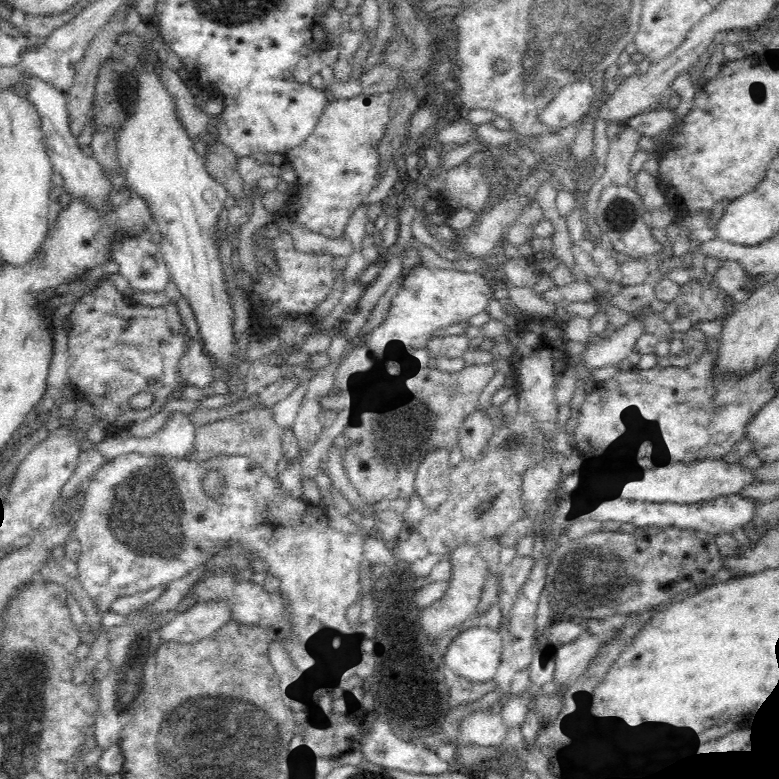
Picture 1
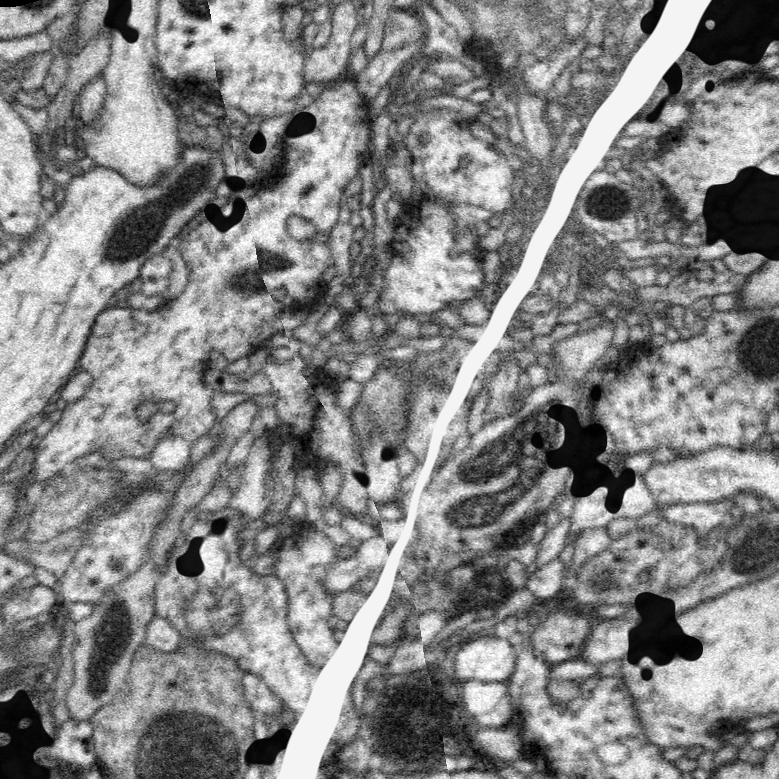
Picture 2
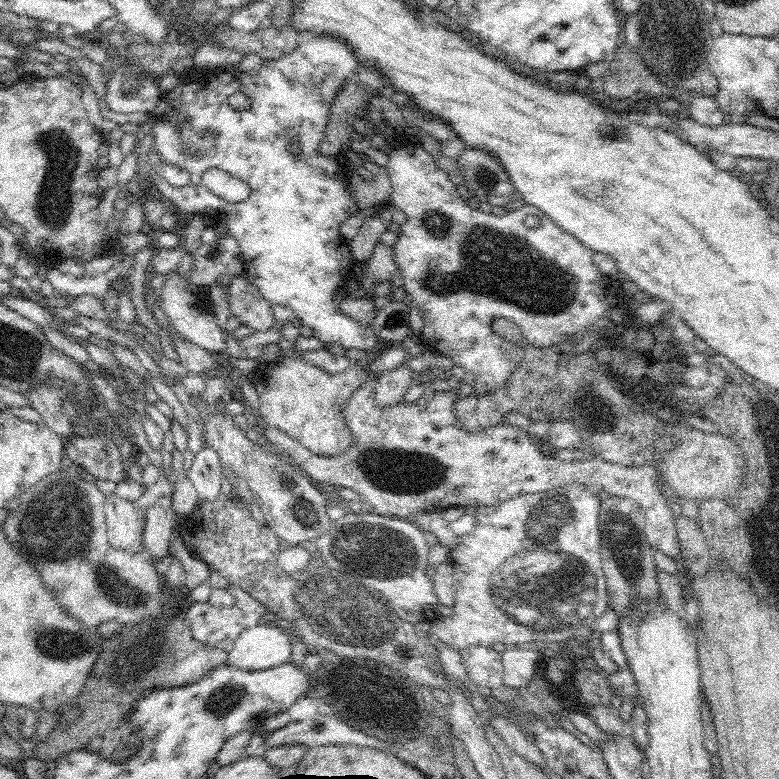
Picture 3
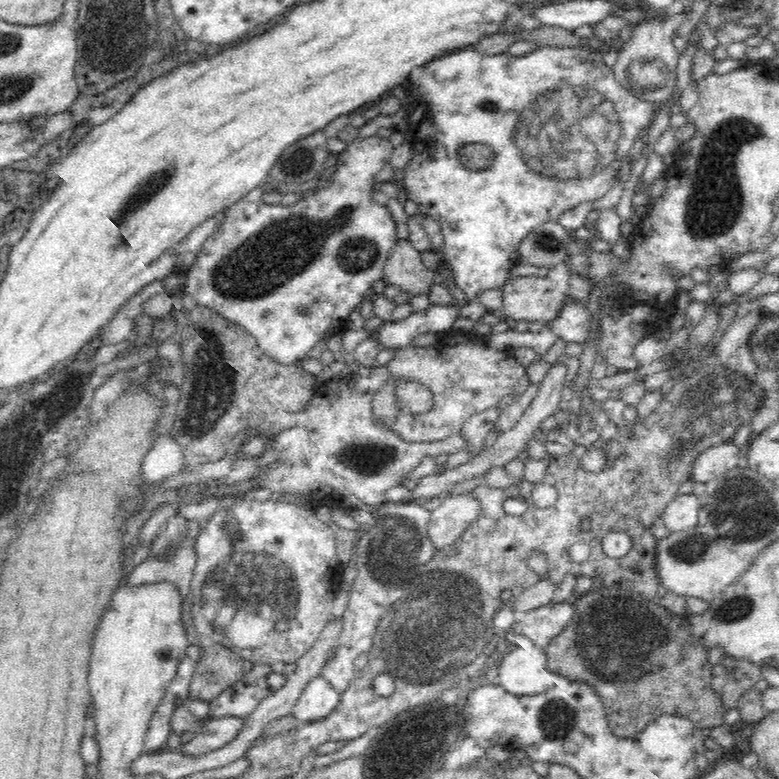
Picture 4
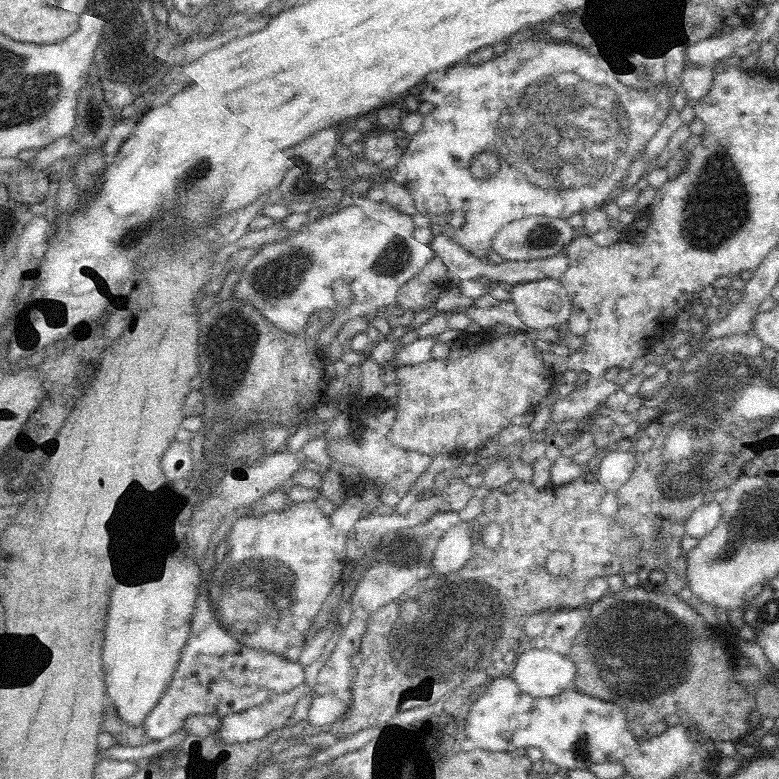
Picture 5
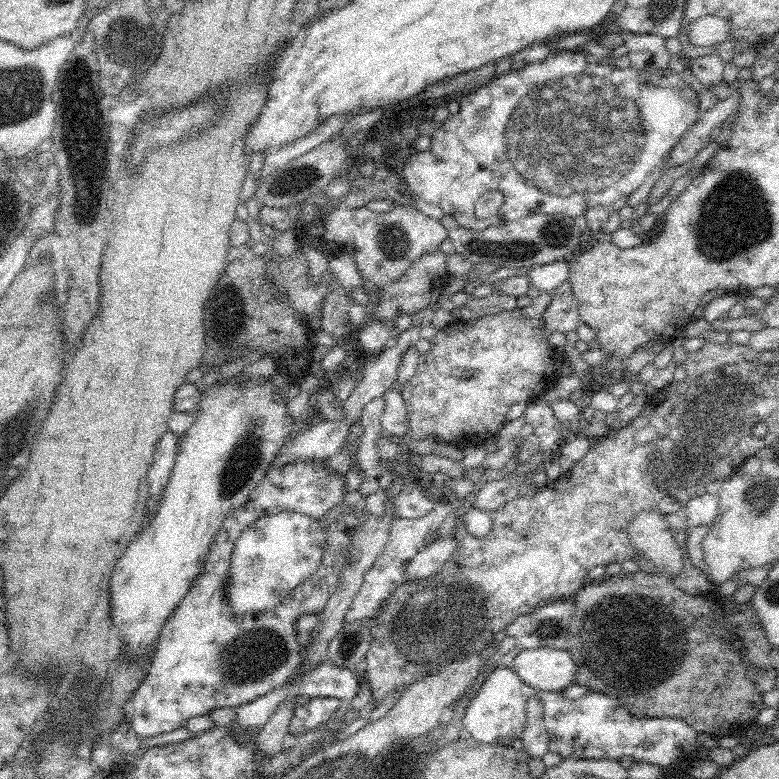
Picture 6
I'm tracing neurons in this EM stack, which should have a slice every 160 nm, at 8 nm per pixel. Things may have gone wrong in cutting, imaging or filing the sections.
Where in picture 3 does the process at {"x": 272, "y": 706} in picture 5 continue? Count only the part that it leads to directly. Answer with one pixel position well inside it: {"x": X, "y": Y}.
{"x": 623, "y": 760}

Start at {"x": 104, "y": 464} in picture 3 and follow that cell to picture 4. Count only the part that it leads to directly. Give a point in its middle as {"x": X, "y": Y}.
{"x": 715, "y": 462}

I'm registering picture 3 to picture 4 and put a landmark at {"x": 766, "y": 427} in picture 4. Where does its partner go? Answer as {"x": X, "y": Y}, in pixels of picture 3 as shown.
{"x": 26, "y": 422}

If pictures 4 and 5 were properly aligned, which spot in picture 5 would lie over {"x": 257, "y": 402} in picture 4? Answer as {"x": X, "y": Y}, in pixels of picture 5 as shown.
{"x": 261, "y": 402}

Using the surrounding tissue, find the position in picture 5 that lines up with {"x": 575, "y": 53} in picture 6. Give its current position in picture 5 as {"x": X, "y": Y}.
{"x": 564, "y": 47}

